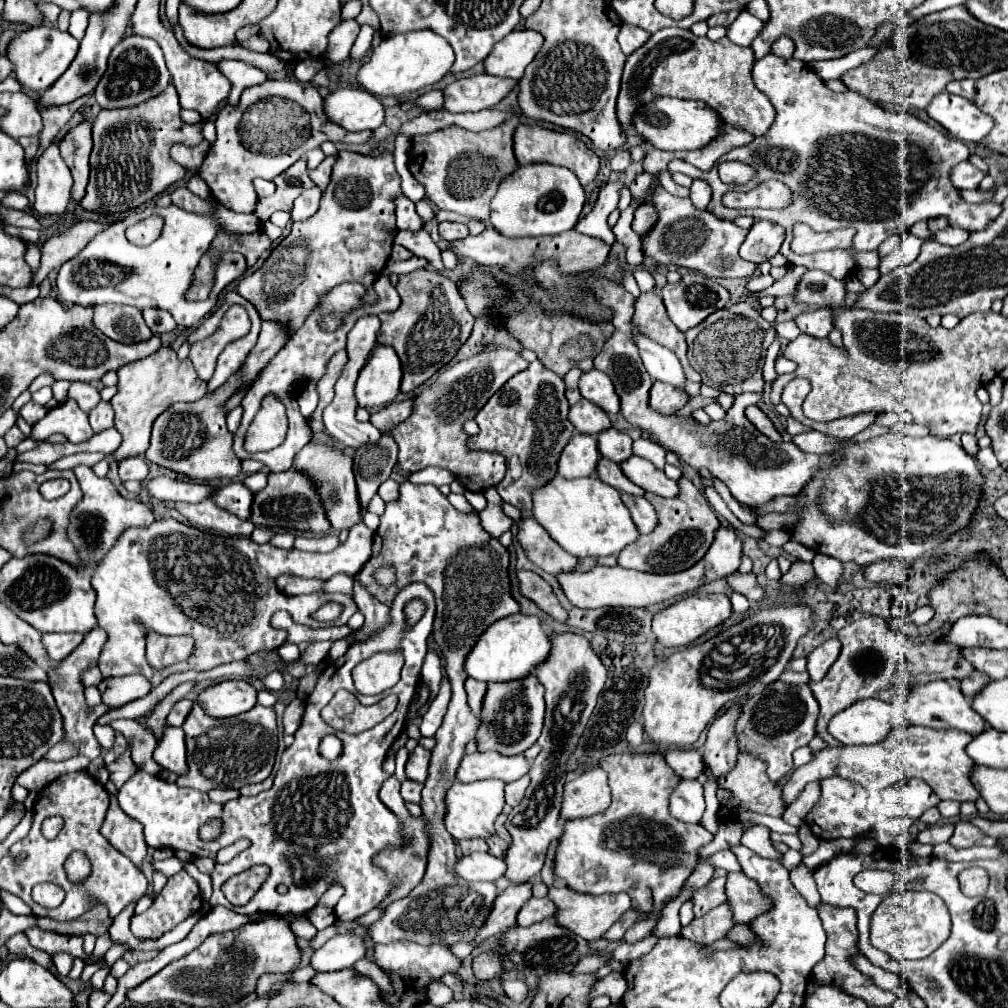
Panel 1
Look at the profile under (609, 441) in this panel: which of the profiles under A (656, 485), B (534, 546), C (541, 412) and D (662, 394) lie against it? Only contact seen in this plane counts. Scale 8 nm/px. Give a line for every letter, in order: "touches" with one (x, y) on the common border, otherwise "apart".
A: touches (625, 459)
B: apart
C: apart
D: apart

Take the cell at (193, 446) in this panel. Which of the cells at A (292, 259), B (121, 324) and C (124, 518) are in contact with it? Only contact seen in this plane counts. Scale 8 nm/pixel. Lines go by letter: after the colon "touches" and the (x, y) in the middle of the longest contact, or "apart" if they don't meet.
A: touches (278, 326)
B: apart
C: apart

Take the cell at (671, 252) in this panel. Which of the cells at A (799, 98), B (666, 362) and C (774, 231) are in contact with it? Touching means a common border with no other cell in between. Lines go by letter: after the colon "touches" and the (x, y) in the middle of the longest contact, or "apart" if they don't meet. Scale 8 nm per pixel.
A: touches (717, 216)
B: apart
C: touches (739, 248)

